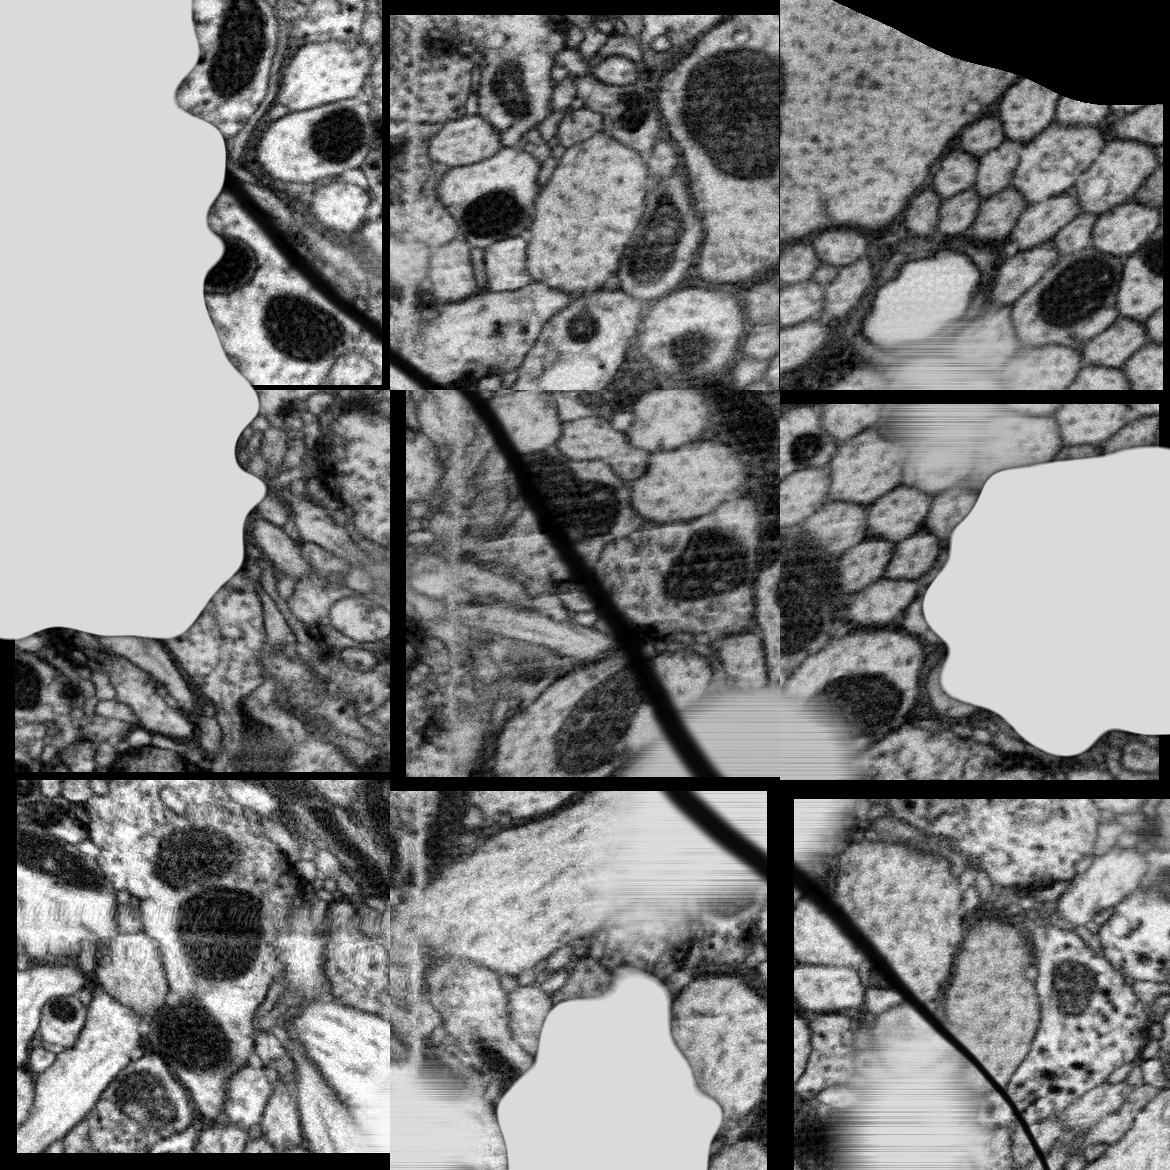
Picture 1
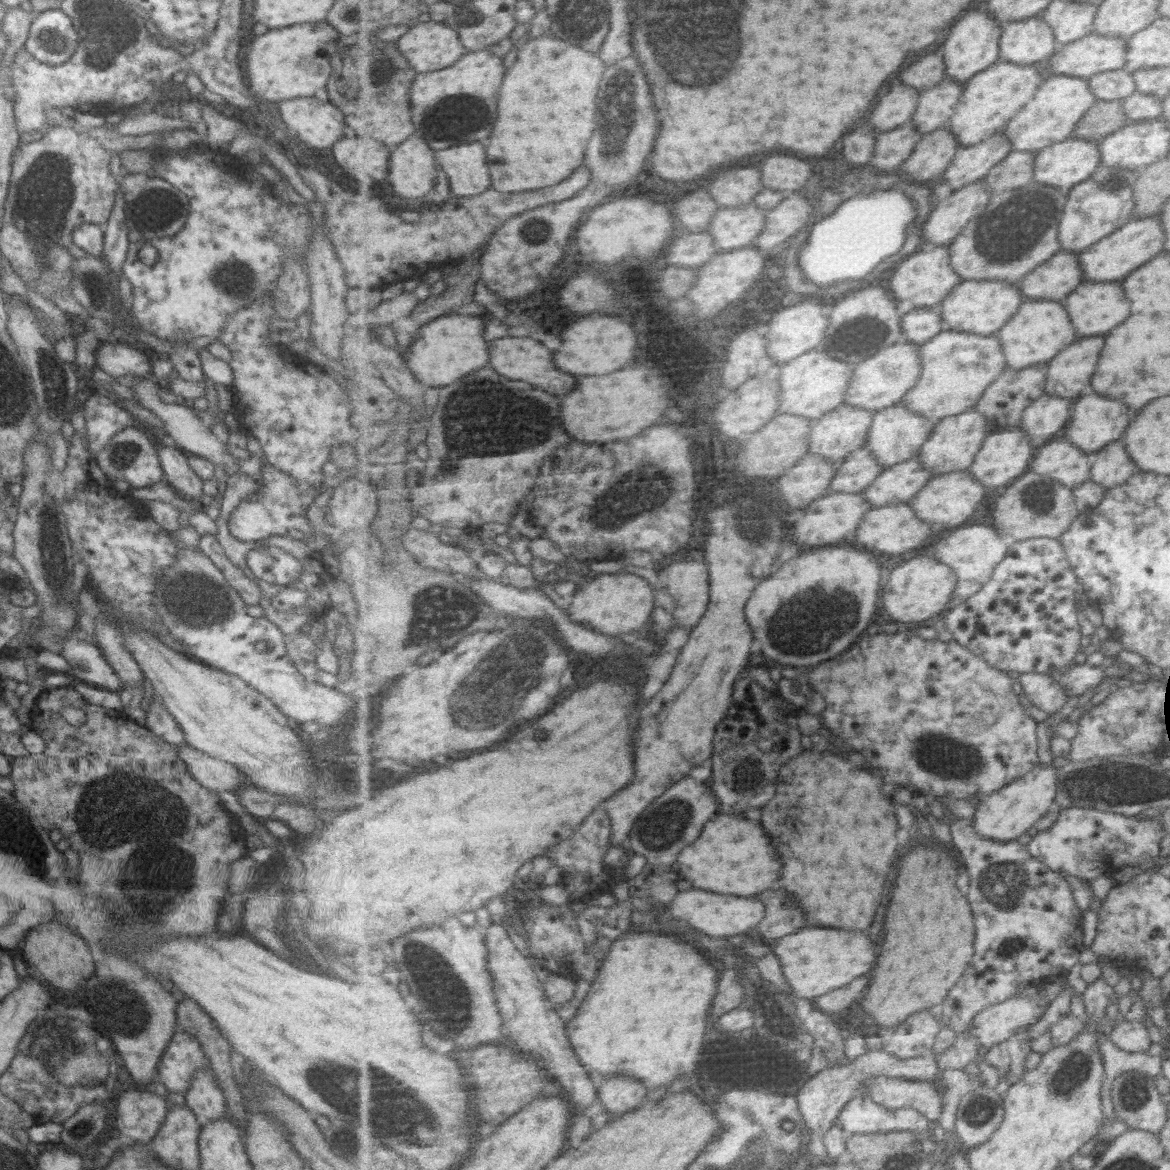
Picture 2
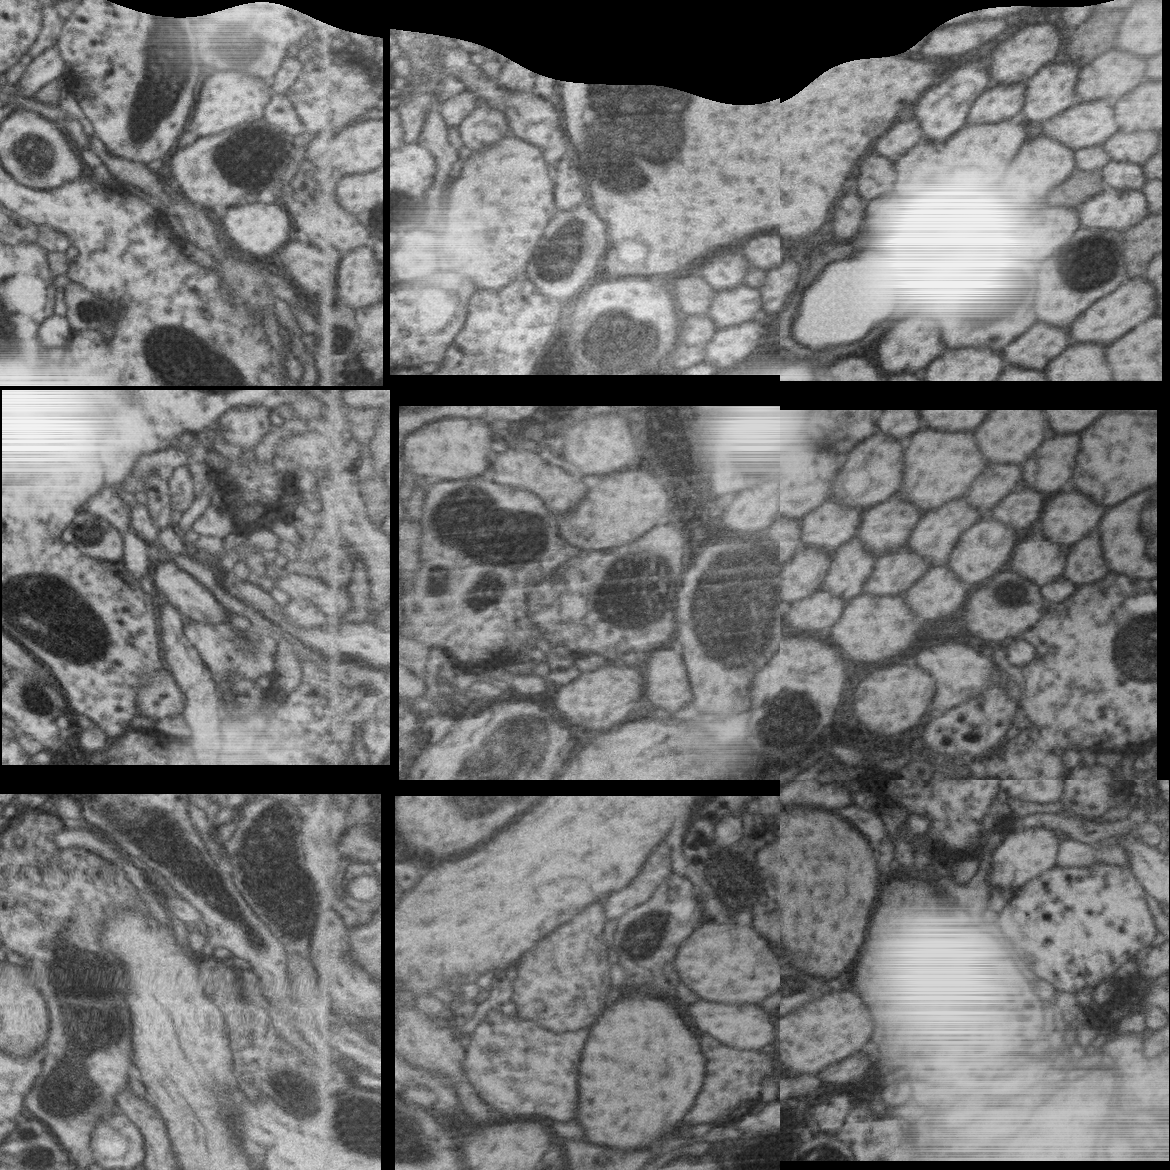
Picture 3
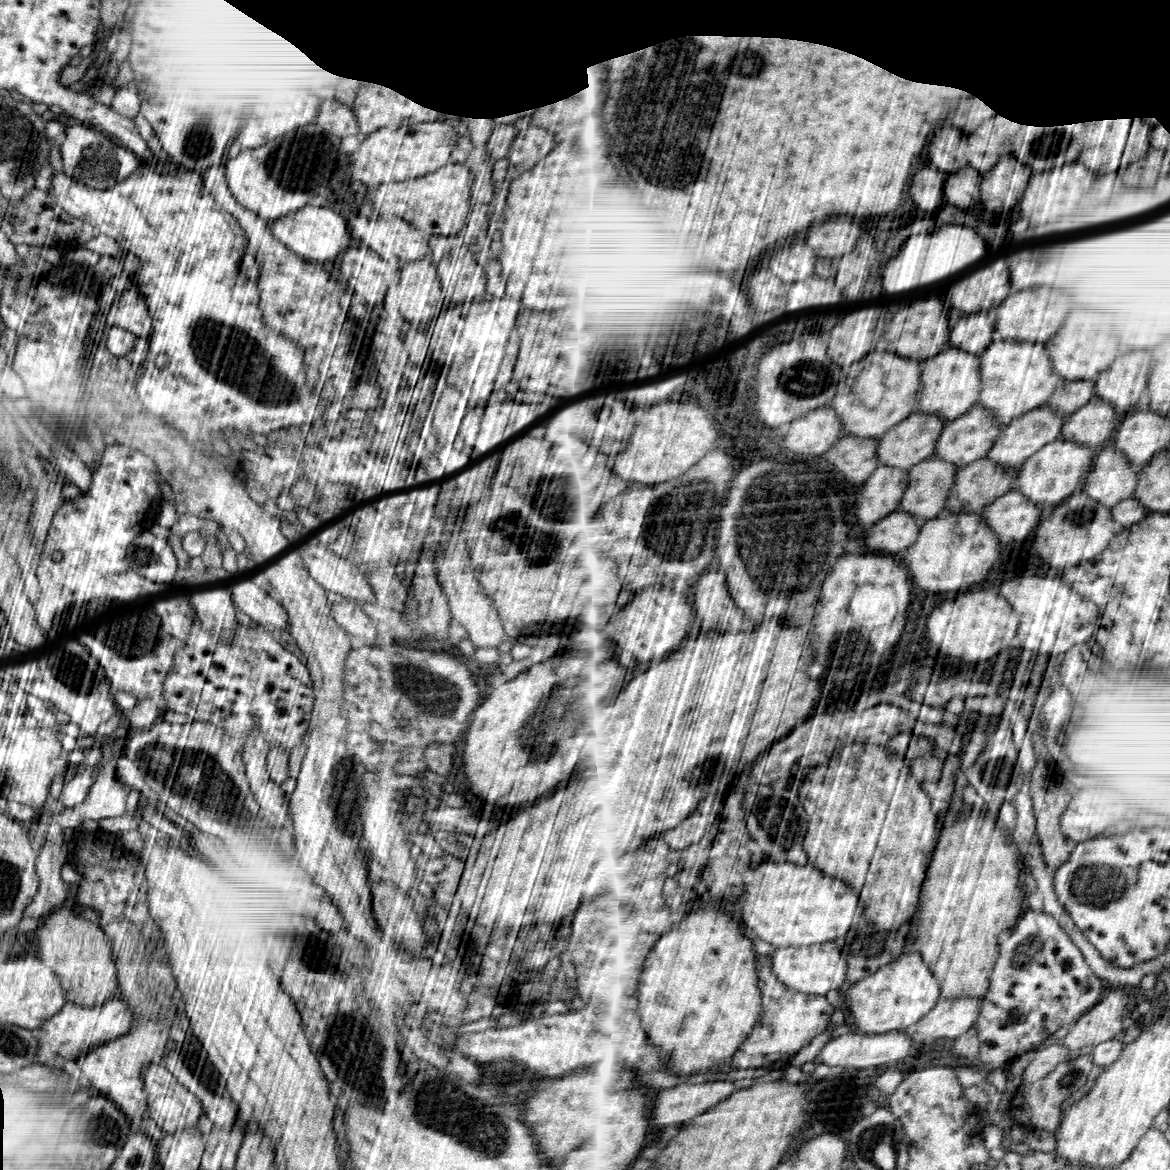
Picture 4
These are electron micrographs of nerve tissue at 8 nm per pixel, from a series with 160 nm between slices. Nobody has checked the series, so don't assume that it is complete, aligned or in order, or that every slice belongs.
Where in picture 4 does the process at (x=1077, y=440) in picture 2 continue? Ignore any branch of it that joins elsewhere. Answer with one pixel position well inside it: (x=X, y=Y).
(x=1143, y=436)

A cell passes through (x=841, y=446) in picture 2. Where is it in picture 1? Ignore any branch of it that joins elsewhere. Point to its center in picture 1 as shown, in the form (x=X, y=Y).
(x=902, y=514)

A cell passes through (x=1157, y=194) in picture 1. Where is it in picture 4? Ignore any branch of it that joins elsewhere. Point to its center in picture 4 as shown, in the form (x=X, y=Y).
(x=1146, y=176)

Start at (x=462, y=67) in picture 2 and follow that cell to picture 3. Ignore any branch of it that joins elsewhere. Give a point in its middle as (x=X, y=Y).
(x=394, y=190)

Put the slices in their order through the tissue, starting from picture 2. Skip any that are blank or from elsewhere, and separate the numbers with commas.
2, 1, 3, 4

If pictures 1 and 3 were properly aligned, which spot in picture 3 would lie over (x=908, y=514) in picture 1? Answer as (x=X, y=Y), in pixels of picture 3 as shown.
(x=823, y=539)

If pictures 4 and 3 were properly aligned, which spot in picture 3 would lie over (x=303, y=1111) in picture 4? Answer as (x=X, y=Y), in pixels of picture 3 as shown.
(x=237, y=1138)

